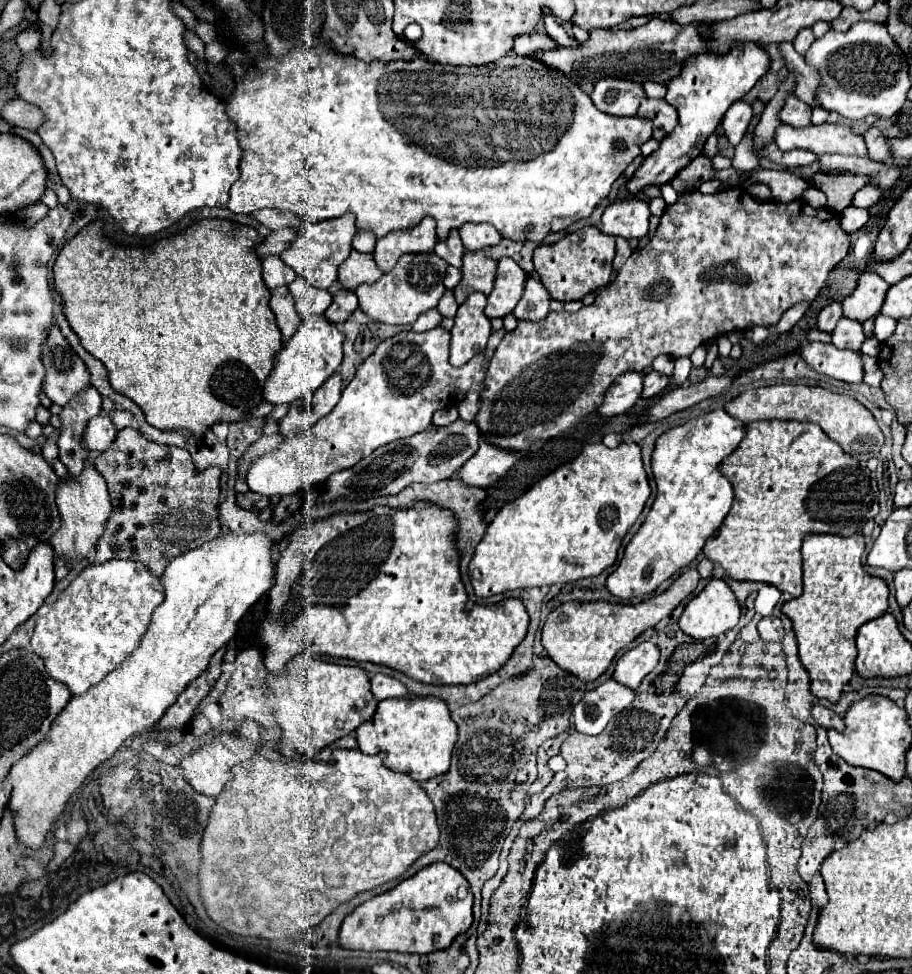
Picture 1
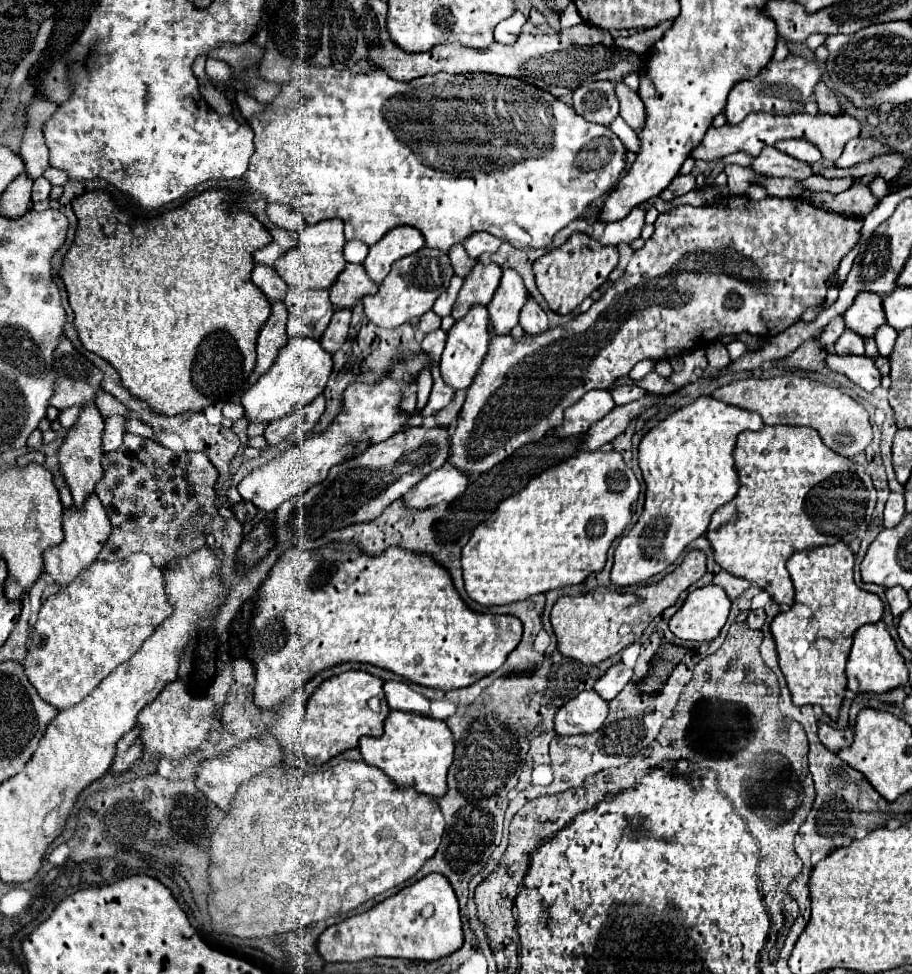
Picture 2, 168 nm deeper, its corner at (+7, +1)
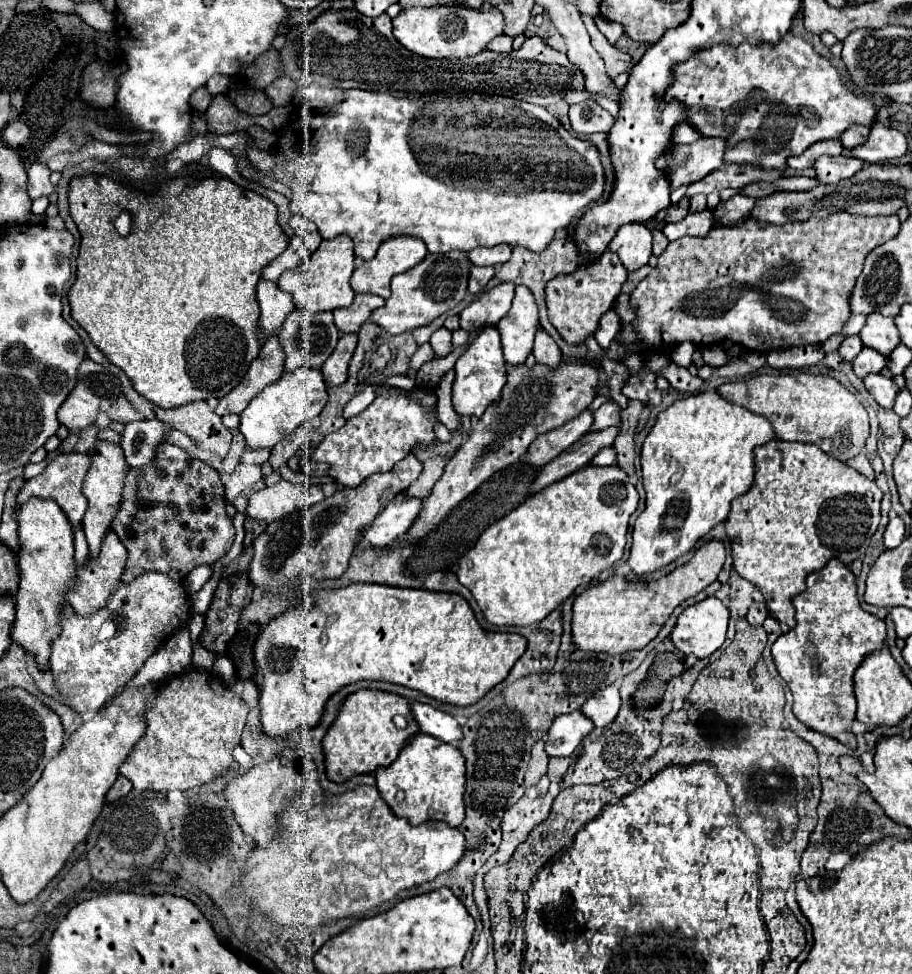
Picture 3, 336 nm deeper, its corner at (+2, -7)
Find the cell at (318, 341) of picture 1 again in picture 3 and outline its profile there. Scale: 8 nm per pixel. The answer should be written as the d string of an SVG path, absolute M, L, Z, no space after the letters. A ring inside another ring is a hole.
M299 367L293 373L285 373L271 387L265 387L241 413L241 433L249 449L271 449L275 443L291 435L297 427L311 423L327 403L327 385L319 369Z

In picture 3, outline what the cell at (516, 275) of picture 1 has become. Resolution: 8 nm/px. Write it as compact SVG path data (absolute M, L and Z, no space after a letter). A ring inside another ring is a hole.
M517 287L513 305L497 329L501 333L505 361L509 365L523 365L533 351L533 339L539 331L537 303L527 287Z

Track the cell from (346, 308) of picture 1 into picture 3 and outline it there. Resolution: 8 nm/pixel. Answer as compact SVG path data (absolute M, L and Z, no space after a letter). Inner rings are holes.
M341 335L339 343L333 351L333 355L325 361L321 367L323 379L327 385L341 385L347 381L347 367L351 361L351 355L355 353L357 347L357 335Z

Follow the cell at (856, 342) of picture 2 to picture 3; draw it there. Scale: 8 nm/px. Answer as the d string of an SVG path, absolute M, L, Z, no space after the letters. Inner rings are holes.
M865 347L855 359L853 359L853 371L859 379L871 375L871 373L881 373L887 367L887 359L879 355L875 349Z

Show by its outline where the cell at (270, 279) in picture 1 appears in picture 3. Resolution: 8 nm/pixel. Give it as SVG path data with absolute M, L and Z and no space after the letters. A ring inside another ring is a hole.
M259 281L257 285L257 303L261 309L259 315L259 339L261 343L267 341L269 335L279 331L283 319L295 309L293 307L293 297L285 291L279 289L277 283L271 281Z

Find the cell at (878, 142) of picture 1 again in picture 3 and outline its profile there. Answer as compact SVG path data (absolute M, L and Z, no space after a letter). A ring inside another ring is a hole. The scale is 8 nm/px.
M821 155L813 169L815 169L815 179L823 185L835 185L841 179L849 179L851 175L855 175L859 169L863 167L861 159L855 159L851 155L839 155L839 157L831 157L831 155Z

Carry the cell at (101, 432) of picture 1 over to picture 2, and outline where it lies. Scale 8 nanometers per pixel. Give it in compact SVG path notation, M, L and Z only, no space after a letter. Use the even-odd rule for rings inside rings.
M112 415L104 421L104 435L102 435L102 447L106 451L116 451L122 445L122 435L124 435L124 417Z

